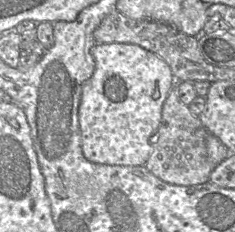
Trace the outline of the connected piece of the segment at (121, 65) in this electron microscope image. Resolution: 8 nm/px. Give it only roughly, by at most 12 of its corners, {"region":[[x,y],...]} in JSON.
{"region":[[95,43],[83,155],[145,165],[175,84],[159,56]]}

